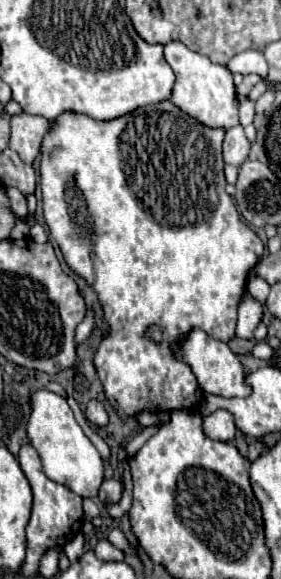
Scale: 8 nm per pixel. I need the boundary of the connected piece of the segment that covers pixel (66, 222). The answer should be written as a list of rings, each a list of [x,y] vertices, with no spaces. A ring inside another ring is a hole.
[[[163,100],[159,104],[143,106],[127,116],[121,116],[121,118],[115,118],[109,122],[97,122],[89,116],[67,112],[67,114],[59,116],[59,120],[55,120],[55,124],[51,124],[51,132],[45,136],[45,142],[41,148],[41,170],[39,170],[43,217],[51,237],[61,248],[61,254],[63,254],[67,266],[77,276],[81,276],[87,284],[93,286],[93,290],[99,298],[99,304],[103,308],[105,320],[109,324],[109,332],[107,332],[107,336],[103,336],[103,340],[97,346],[97,352],[93,356],[93,366],[103,384],[105,398],[119,418],[129,418],[129,416],[135,418],[141,412],[173,412],[173,410],[195,412],[195,404],[196,411],[199,411],[204,399],[204,392],[201,390],[195,374],[191,372],[191,368],[185,362],[179,362],[179,358],[173,352],[173,346],[183,342],[187,338],[187,334],[195,328],[205,330],[207,334],[211,334],[213,338],[217,338],[221,342],[231,342],[235,338],[237,306],[241,302],[241,296],[247,290],[245,288],[247,276],[249,276],[251,268],[255,268],[259,258],[263,256],[265,246],[259,240],[259,236],[247,224],[241,222],[241,216],[239,216],[233,200],[225,192],[223,156],[221,156],[223,134],[225,134],[225,130],[207,128],[207,126],[199,124],[195,118],[191,118],[185,112],[181,112],[179,108],[175,108],[175,104],[171,104],[171,100]],[[153,324],[161,328],[161,334],[163,334],[161,342],[151,342],[147,338],[147,328]]]

